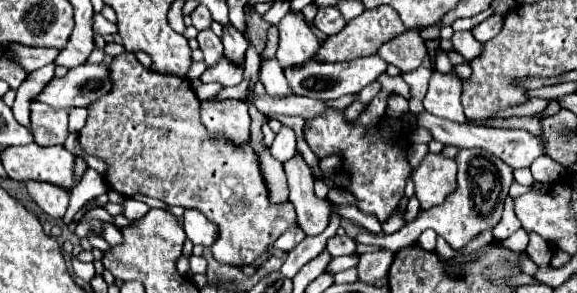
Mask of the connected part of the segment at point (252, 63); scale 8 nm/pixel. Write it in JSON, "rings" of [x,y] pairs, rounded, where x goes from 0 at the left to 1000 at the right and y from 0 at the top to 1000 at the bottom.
{"rings":[[[430,150],[430,171],[426,171],[423,205],[426,205],[426,246],[423,246],[423,266],[433,266],[433,273],[437,273],[437,287],[433,287],[433,300],[437,300],[440,280],[447,273],[447,239],[451,239],[451,191],[447,191],[440,150]]]}

